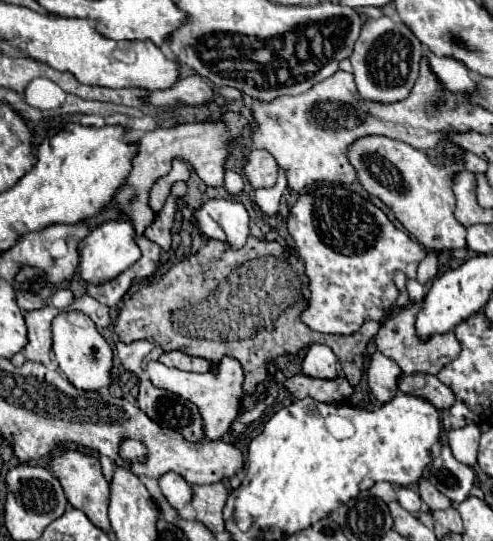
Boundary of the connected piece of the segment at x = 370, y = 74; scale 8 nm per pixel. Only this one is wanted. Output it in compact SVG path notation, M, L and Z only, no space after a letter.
M383 16L379 20L367 20L359 40L355 42L355 50L351 54L353 76L357 84L357 92L363 100L393 104L405 100L419 78L419 62L421 62L421 44L417 36L401 22Z

